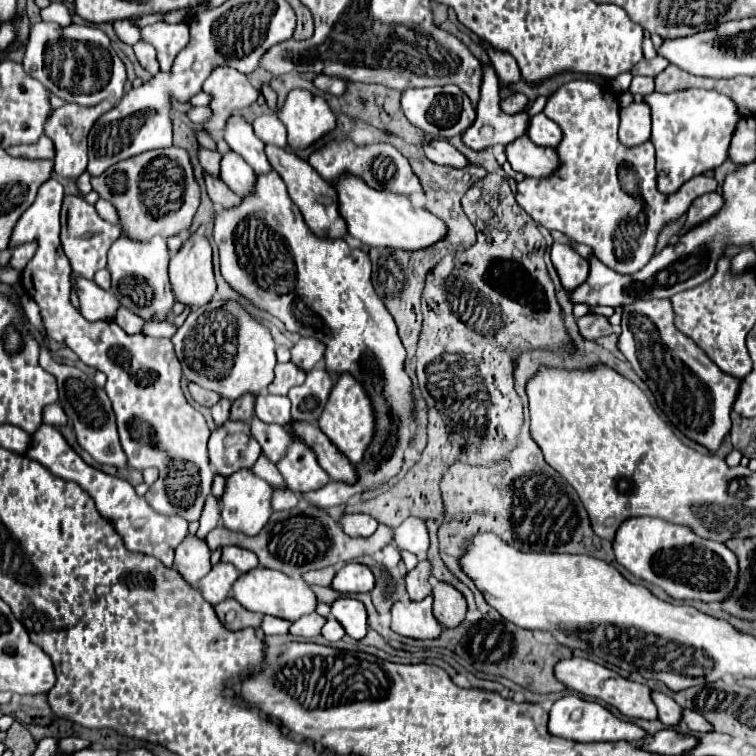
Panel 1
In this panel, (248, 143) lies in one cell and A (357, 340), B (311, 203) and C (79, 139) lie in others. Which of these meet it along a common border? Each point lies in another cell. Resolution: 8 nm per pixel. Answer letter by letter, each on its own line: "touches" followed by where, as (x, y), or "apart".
A: touches (266, 173)
B: touches (267, 158)
C: apart

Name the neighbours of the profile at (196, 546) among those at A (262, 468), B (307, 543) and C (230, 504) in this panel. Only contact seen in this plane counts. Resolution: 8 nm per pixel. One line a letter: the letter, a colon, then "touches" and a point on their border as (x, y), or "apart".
A: apart
B: touches (208, 545)
C: apart

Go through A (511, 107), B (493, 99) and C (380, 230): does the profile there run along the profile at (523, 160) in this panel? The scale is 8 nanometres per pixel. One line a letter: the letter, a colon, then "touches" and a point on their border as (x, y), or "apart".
A: apart
B: touches (514, 141)
C: apart

